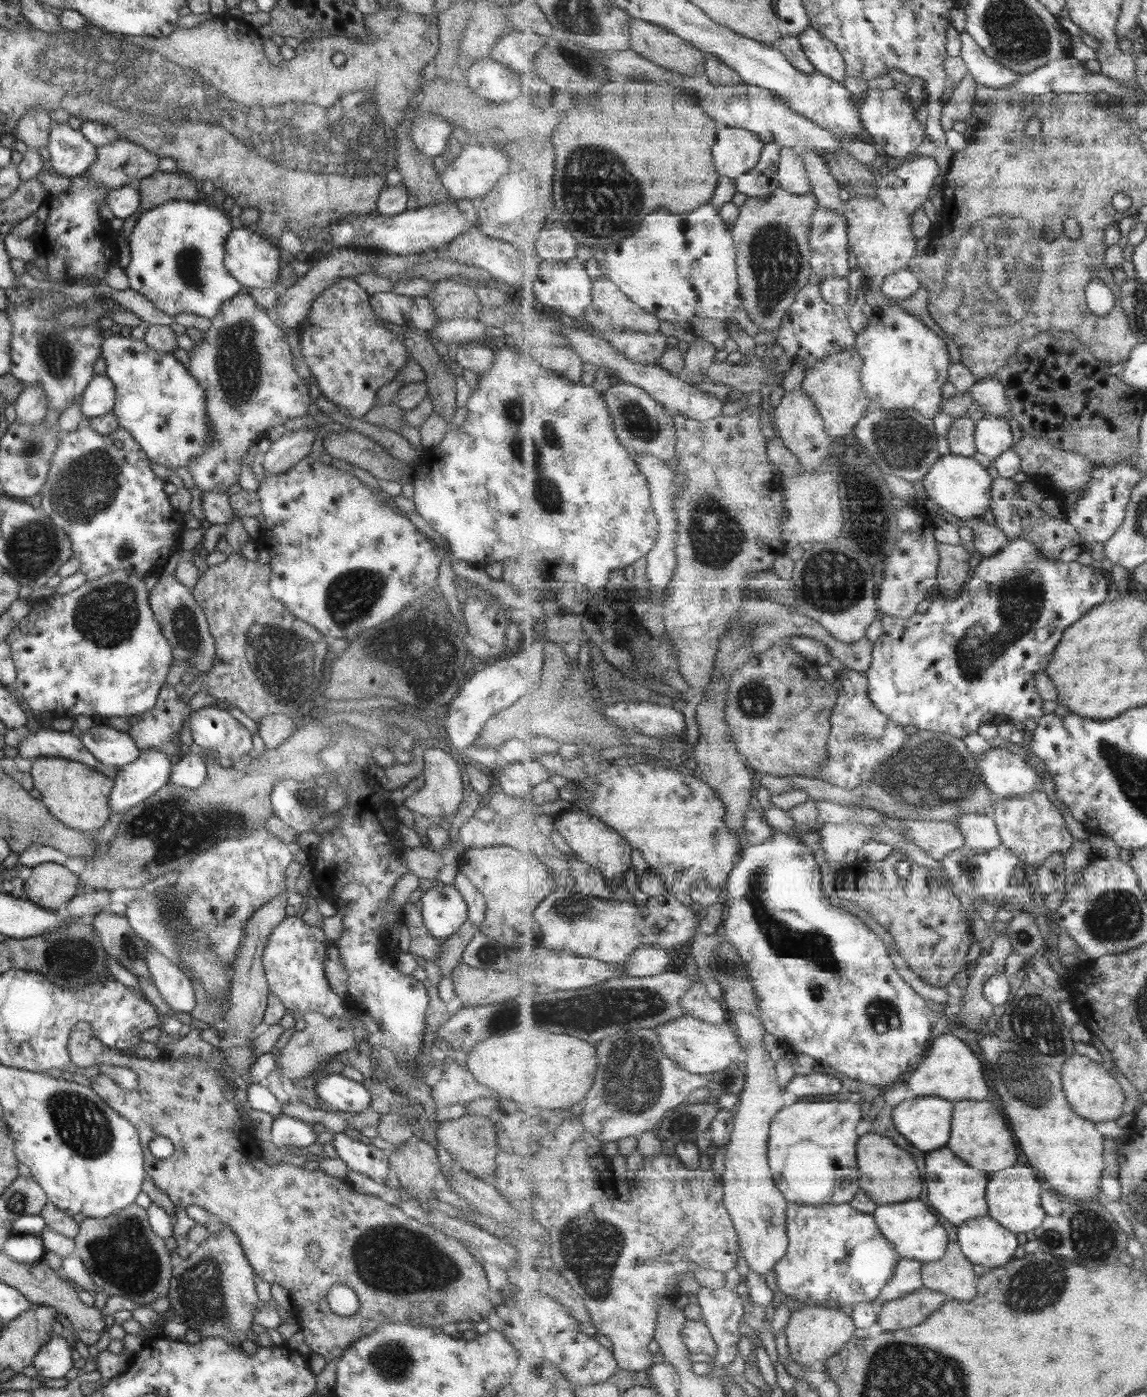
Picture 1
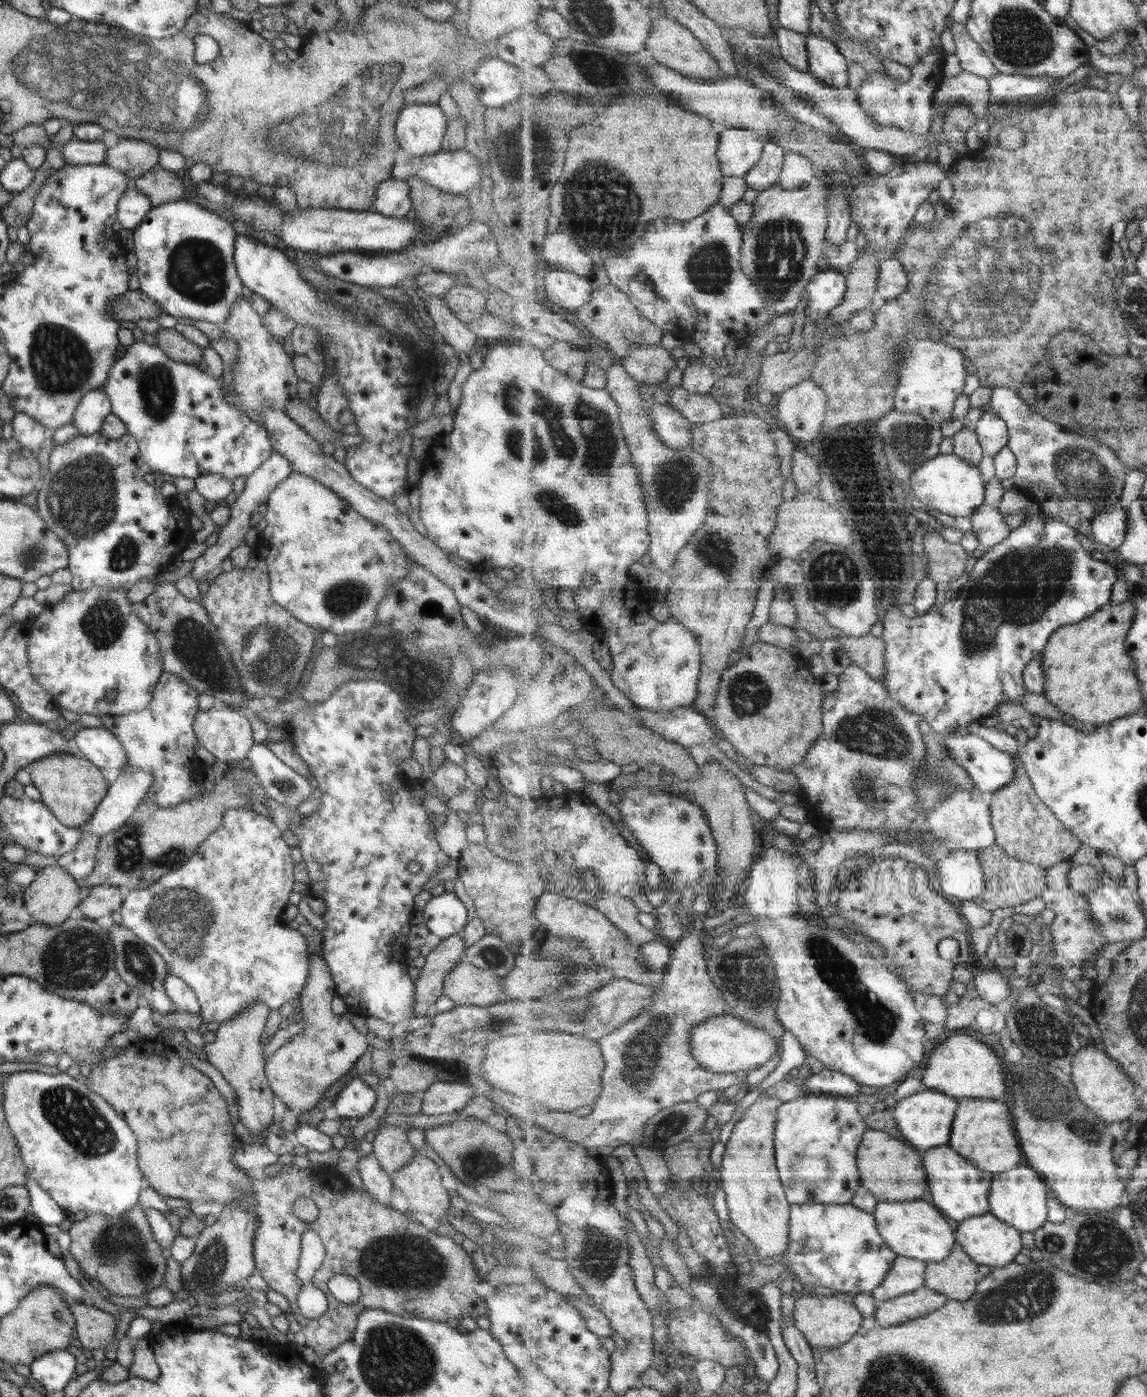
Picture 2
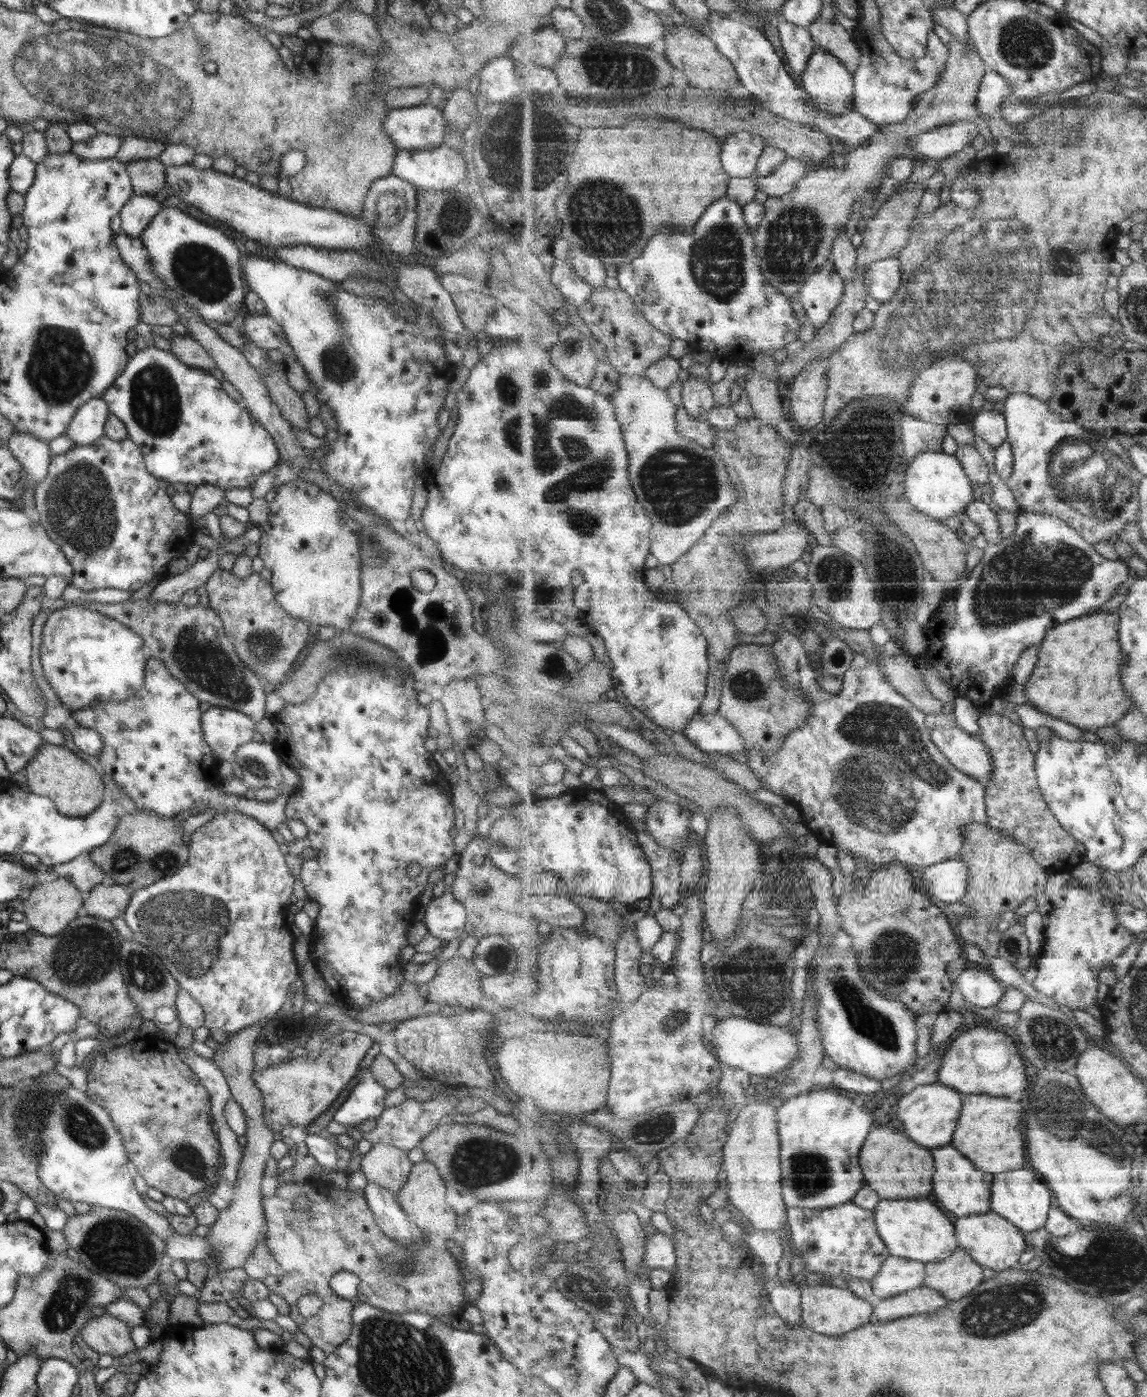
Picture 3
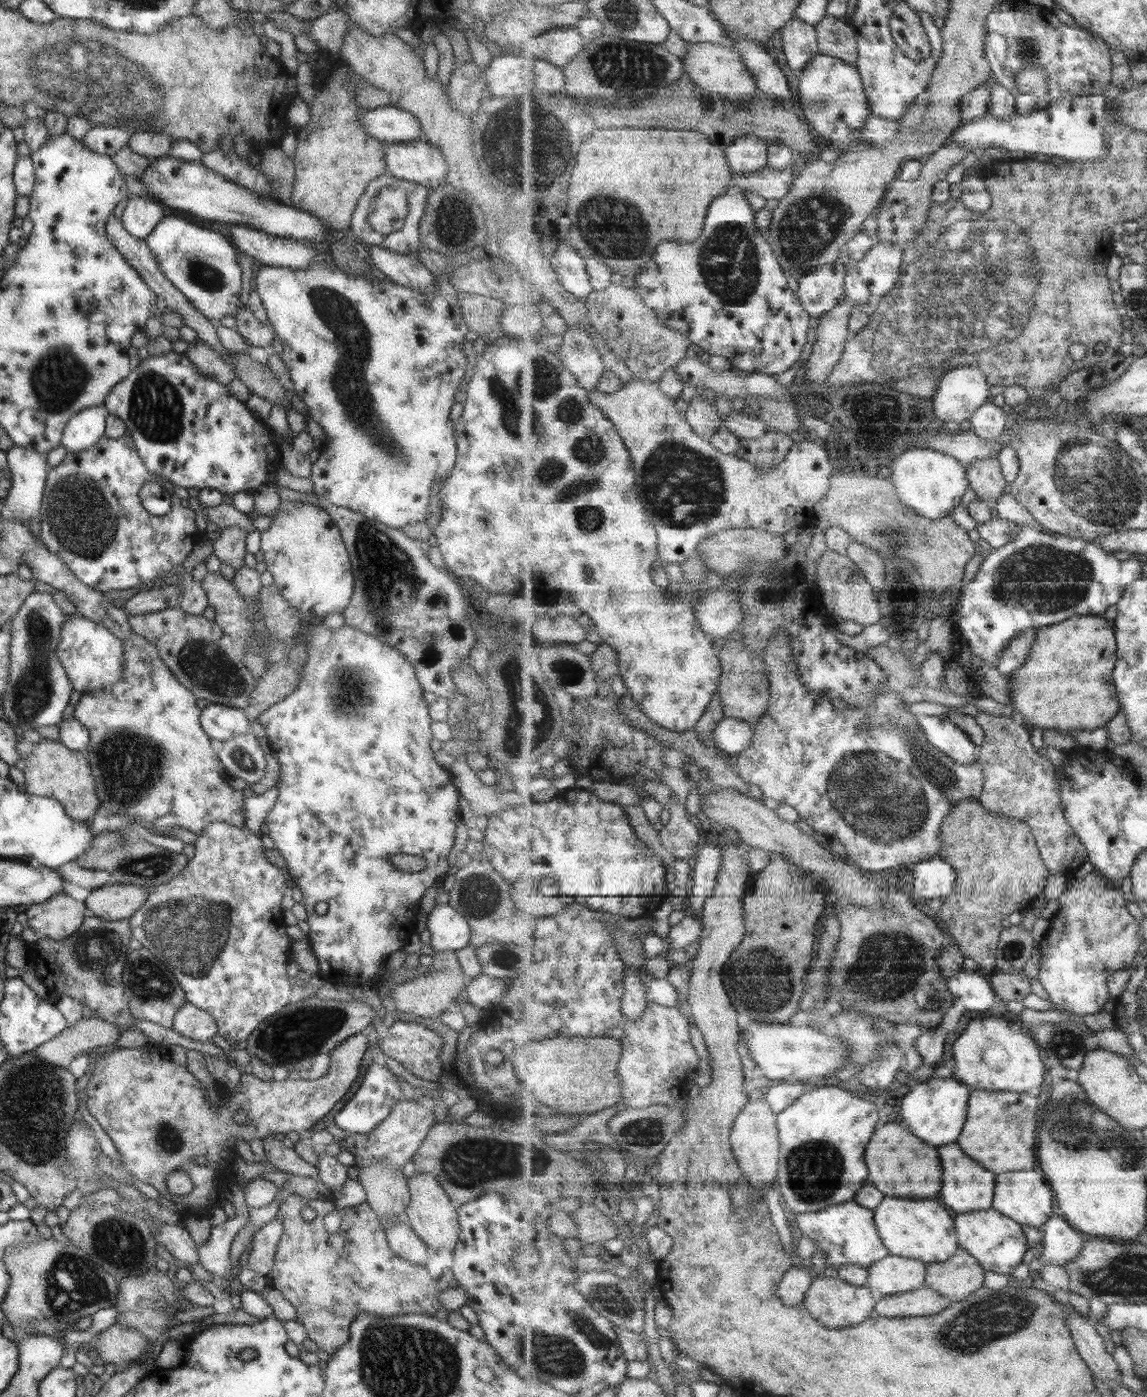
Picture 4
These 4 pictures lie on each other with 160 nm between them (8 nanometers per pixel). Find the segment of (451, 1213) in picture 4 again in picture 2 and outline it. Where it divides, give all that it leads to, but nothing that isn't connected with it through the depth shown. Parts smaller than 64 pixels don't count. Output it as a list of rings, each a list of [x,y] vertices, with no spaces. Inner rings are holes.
[[[420,1155],[391,1174],[393,1186],[401,1190],[407,1198],[411,1210],[427,1212],[437,1220],[443,1220],[443,1214],[449,1206],[447,1191],[441,1185],[438,1166],[429,1158]]]

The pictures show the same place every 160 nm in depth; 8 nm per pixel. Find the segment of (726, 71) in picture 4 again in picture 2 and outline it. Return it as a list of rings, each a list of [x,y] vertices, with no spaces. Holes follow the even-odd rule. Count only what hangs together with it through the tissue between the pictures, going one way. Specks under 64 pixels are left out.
[[[656,15],[652,23],[653,26],[650,37],[646,42],[646,48],[652,52],[652,56],[656,61],[667,65],[690,79],[713,80],[727,78],[727,74],[722,72],[716,58],[688,27],[683,26],[677,19],[664,15]]]

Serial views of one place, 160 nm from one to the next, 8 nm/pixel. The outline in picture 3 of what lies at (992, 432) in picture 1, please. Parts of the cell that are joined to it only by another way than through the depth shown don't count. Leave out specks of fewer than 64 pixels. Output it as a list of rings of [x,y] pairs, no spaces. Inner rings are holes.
[[[987,410],[976,412],[972,421],[973,432],[996,449],[1008,440],[1008,422],[1004,412]]]

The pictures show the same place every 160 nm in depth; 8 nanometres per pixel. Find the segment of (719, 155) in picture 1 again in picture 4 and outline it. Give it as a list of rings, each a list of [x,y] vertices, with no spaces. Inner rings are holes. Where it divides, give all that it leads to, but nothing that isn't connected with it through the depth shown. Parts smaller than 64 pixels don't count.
[[[756,135],[737,138],[726,152],[733,174],[751,174],[768,167],[768,146]]]

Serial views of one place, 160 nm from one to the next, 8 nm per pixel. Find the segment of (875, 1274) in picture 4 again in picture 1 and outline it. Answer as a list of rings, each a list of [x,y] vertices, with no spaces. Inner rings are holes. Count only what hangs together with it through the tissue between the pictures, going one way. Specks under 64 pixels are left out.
[[[902,1257],[892,1280],[881,1291],[880,1296],[872,1301],[877,1310],[880,1310],[887,1302],[903,1298],[905,1295],[923,1289],[925,1287],[922,1274],[923,1265],[924,1262]]]

